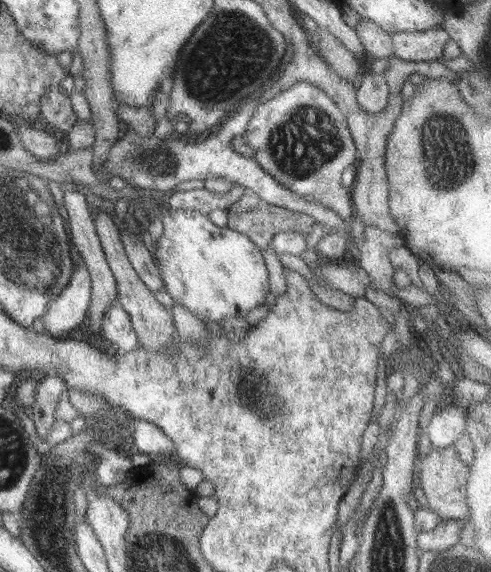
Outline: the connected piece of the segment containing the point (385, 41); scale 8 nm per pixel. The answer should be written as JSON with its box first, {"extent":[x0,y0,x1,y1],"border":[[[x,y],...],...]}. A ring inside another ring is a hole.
{"extent":[353,19,393,59],"border":[[[361,19],[353,27],[363,44],[364,52],[373,55],[377,59],[393,56],[393,42],[391,34],[379,27],[371,20]]]}

